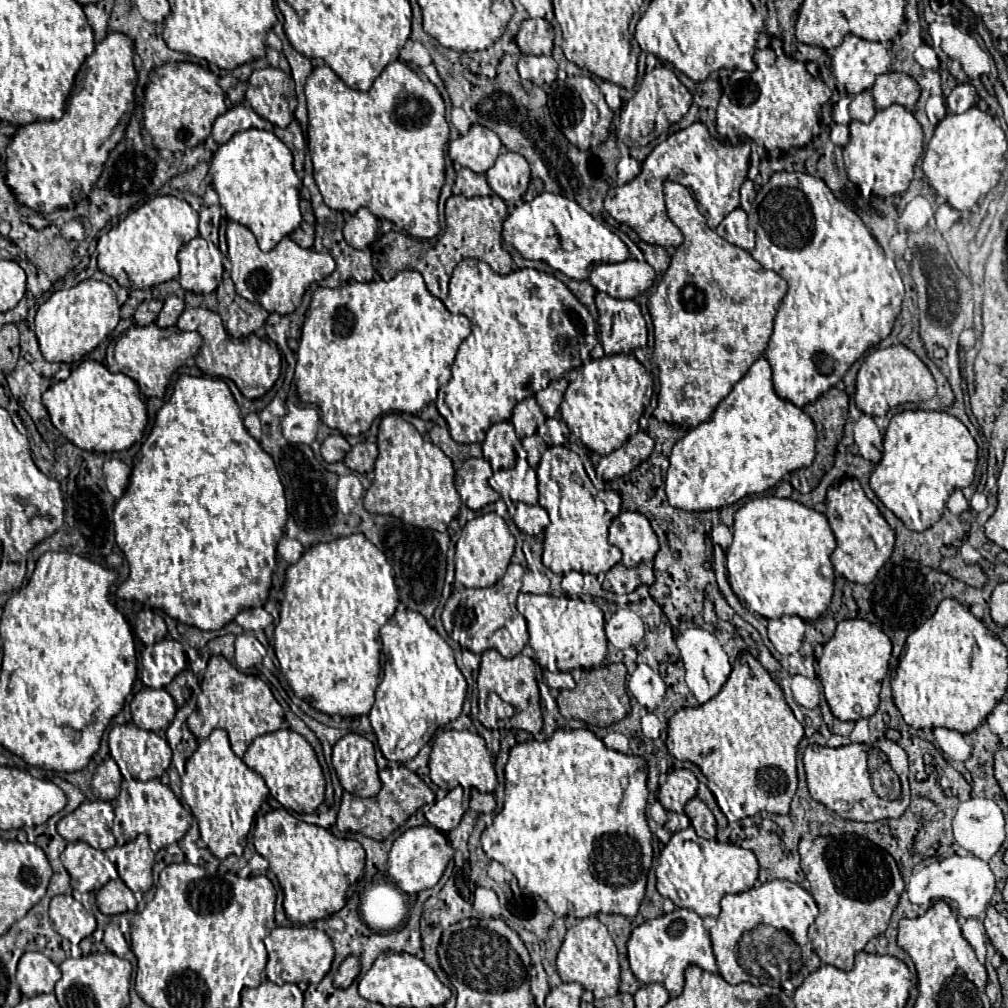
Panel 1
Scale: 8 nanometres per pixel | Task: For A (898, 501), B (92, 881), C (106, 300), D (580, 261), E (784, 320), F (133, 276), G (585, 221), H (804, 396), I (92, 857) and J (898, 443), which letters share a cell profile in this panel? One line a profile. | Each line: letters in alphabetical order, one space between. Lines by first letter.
A J
B I
C
D G
E H
F

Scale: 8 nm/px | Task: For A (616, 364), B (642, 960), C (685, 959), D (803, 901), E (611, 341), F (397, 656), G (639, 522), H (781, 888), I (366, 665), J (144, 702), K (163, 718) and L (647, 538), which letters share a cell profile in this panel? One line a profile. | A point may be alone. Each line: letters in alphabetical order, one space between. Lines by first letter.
A
B C
D H
E
F
G L
I
J K

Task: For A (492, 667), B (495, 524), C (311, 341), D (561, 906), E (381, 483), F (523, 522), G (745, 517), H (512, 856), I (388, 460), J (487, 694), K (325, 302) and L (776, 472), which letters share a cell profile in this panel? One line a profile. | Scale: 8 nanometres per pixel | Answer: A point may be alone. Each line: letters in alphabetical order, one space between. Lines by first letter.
A J
B
C K
D H
E I
F
G
L

